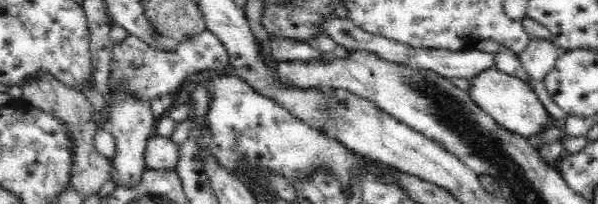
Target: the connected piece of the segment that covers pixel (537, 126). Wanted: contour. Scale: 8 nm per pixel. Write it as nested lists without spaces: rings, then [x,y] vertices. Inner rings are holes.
[[[494,67],[473,77],[470,80],[468,91],[478,107],[491,116],[501,127],[513,135],[520,135],[527,140],[543,133],[553,121],[527,82],[516,76],[505,74]]]

